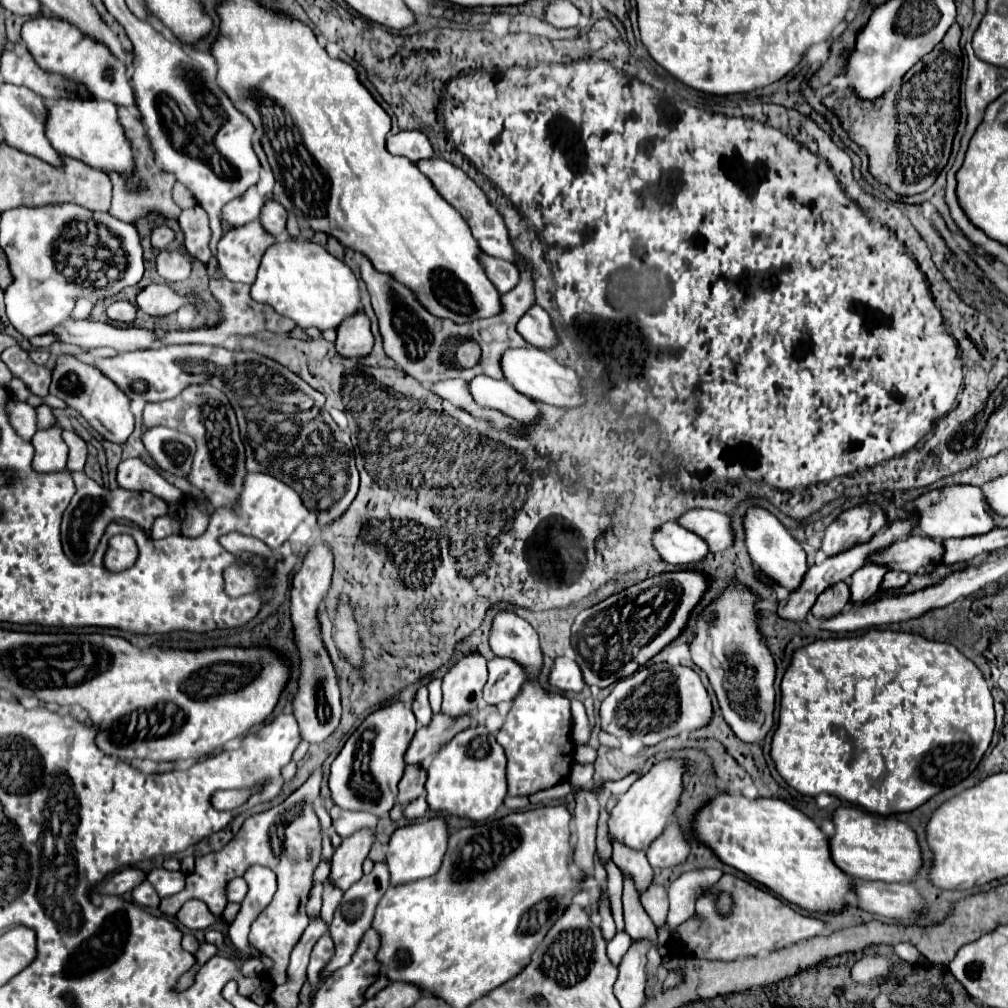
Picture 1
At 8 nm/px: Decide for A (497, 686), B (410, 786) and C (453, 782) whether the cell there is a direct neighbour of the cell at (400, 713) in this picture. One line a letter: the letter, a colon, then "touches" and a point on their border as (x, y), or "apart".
A: apart
B: touches (398, 785)
C: apart

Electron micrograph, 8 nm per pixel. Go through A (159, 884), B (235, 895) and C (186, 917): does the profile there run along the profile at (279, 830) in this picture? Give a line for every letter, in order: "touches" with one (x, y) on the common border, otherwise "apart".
A: touches (178, 891)
B: touches (234, 877)
C: touches (201, 901)

